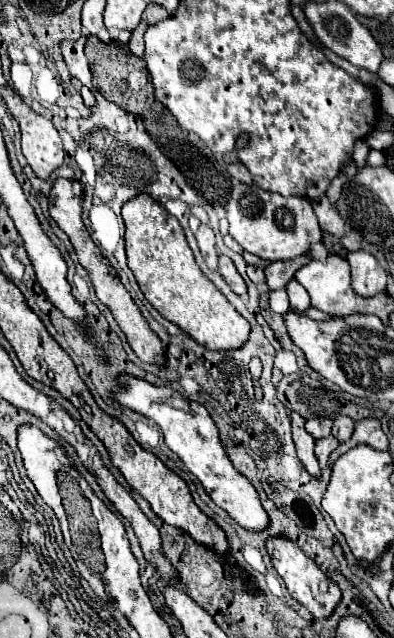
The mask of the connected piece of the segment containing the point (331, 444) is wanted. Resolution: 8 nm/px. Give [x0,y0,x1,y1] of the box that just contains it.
[316,436,338,464]

